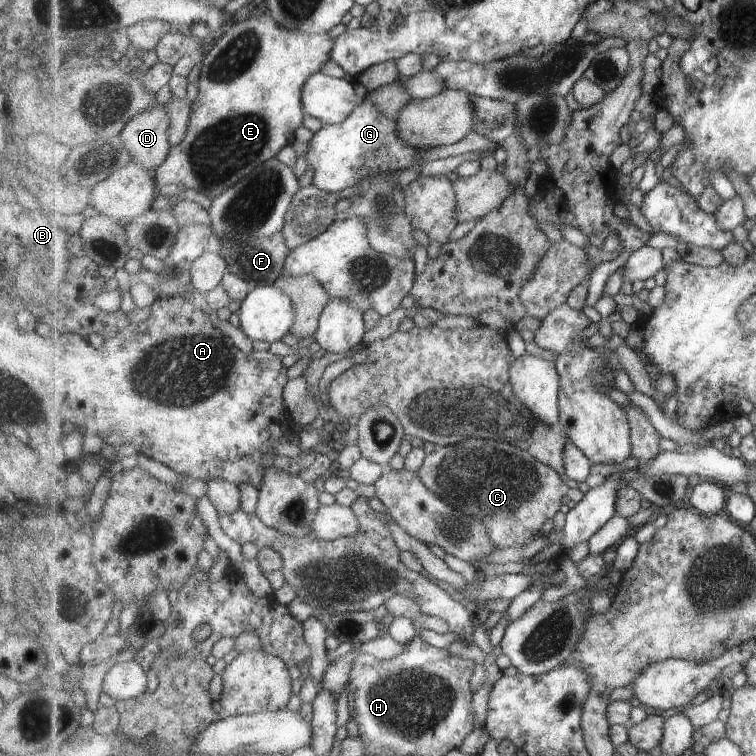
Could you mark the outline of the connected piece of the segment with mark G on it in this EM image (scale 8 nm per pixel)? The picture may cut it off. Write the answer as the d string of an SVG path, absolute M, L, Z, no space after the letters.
M363 102L343 124L322 124L308 142L305 154L313 170L312 183L335 197L345 188L357 186L367 172L392 172L411 168L421 150L415 150L402 136L395 119L385 116L373 102Z

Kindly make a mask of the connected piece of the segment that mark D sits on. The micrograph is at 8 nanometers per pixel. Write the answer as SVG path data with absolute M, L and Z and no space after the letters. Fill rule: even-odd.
M155 102L155 108L144 107L144 111L128 123L119 137L124 140L135 164L155 170L167 160L172 148L168 130L167 105Z

